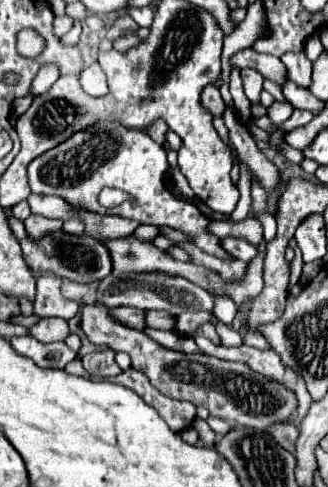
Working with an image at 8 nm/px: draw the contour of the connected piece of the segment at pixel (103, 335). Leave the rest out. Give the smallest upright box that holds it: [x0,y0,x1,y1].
[80,301,298,433]

